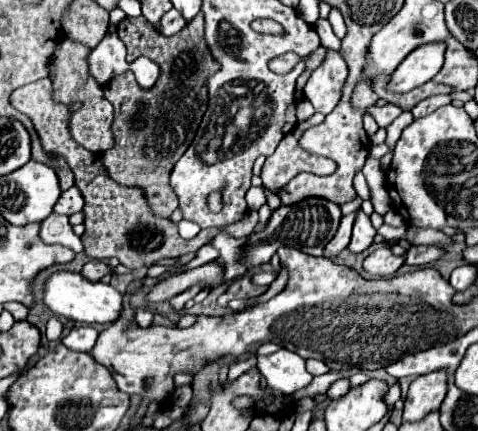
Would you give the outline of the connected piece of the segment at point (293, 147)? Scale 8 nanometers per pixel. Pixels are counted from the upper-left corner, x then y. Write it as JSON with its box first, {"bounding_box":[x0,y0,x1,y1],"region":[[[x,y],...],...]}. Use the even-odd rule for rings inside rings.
{"bounding_box":[261,129,335,191],"region":[[[293,129],[275,149],[273,155],[265,159],[265,165],[261,169],[261,181],[271,191],[281,189],[289,179],[301,171],[311,171],[317,175],[331,175],[335,171],[335,161],[327,157],[309,155],[307,151],[301,151],[297,147],[297,139],[301,137],[299,129]]]}

